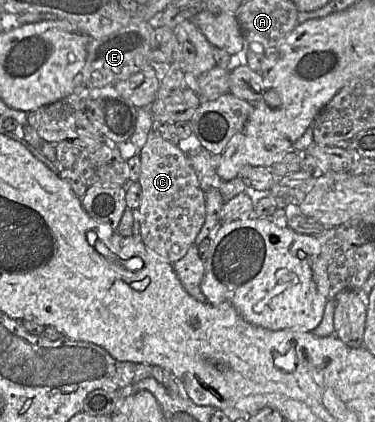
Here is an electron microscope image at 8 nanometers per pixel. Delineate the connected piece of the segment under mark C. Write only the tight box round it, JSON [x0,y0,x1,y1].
[137,131,205,264]

